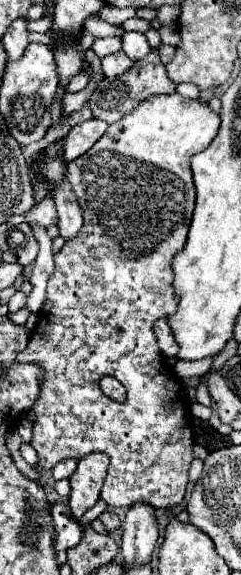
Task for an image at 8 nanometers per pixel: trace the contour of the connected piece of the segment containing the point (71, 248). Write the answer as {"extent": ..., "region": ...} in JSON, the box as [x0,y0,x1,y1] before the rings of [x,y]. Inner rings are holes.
{"extent":[16,93,220,509],"region":[[[178,93],[172,95],[160,95],[160,97],[148,97],[148,101],[140,101],[140,105],[124,115],[120,121],[112,123],[108,127],[108,131],[100,137],[100,141],[96,141],[96,145],[86,151],[82,157],[74,159],[68,163],[68,179],[72,183],[72,189],[78,197],[80,209],[84,213],[84,225],[80,229],[80,233],[68,241],[60,253],[54,255],[56,267],[54,273],[48,281],[48,295],[44,301],[42,311],[38,313],[38,325],[30,335],[30,343],[28,347],[16,357],[18,363],[38,363],[44,369],[44,377],[40,381],[40,397],[34,405],[34,413],[36,413],[36,423],[32,429],[32,447],[36,449],[40,463],[38,467],[42,469],[52,469],[58,461],[66,459],[66,457],[74,457],[74,459],[82,459],[88,453],[94,451],[102,451],[110,457],[110,469],[108,469],[103,487],[100,493],[100,499],[106,501],[106,505],[110,507],[128,507],[134,505],[136,501],[144,501],[150,503],[152,507],[160,509],[160,507],[174,507],[184,499],[186,493],[186,485],[188,485],[188,469],[190,463],[194,459],[192,455],[192,445],[194,445],[192,429],[190,429],[190,403],[188,397],[184,395],[182,383],[178,381],[176,373],[164,363],[162,351],[156,343],[154,331],[152,331],[152,323],[160,317],[170,317],[176,313],[178,309],[178,299],[172,287],[172,257],[182,251],[184,243],[186,243],[186,235],[188,235],[188,227],[190,227],[190,219],[192,219],[192,211],[194,211],[194,201],[196,201],[196,193],[194,193],[194,181],[192,181],[192,169],[190,169],[190,159],[192,155],[196,155],[198,151],[202,151],[204,147],[208,147],[212,143],[212,139],[216,137],[220,127],[220,115],[214,113],[206,103],[198,101],[198,99],[184,99]],[[102,377],[116,377],[118,381],[122,381],[122,385],[126,387],[126,403],[116,403],[112,399],[108,399],[102,391],[100,391],[100,379]]]}

